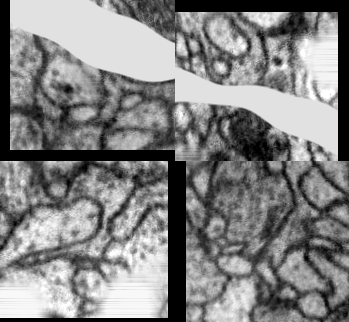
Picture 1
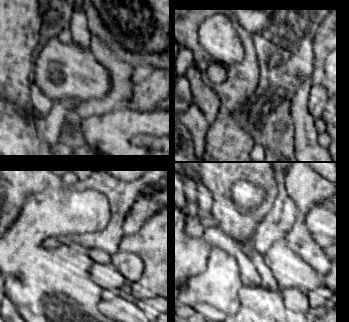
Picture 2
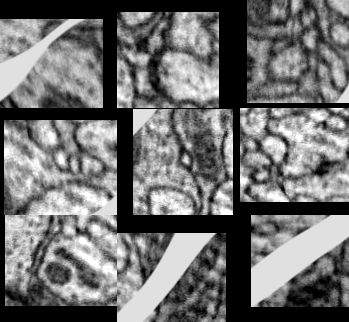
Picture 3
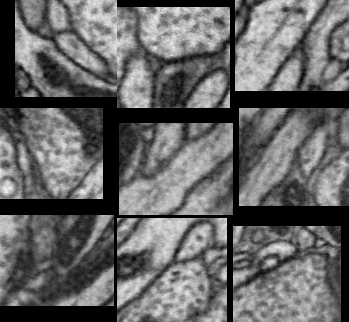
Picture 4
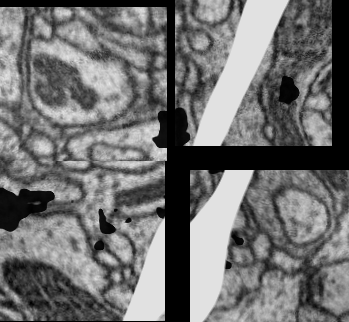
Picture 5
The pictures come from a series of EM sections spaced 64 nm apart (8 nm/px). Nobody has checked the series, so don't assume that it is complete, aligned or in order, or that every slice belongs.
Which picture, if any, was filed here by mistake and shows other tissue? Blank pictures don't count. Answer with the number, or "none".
4

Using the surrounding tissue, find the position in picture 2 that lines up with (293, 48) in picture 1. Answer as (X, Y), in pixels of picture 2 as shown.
(283, 67)

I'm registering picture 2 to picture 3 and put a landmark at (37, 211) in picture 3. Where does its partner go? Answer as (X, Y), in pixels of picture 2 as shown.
(29, 213)

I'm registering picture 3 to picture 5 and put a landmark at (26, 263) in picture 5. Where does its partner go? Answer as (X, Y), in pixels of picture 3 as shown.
(52, 91)

